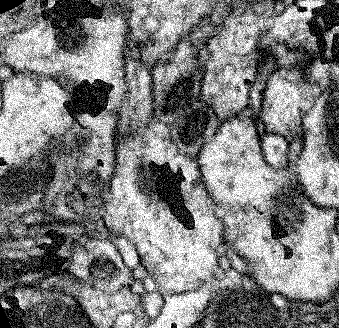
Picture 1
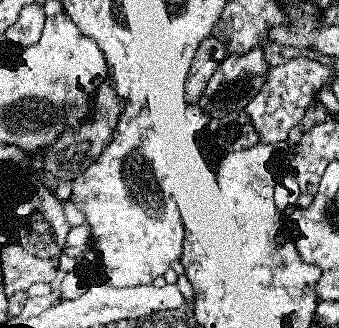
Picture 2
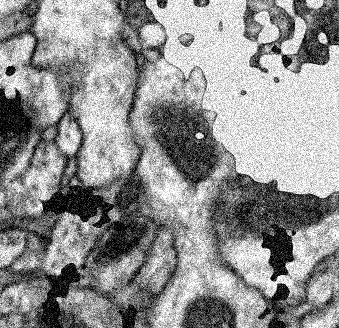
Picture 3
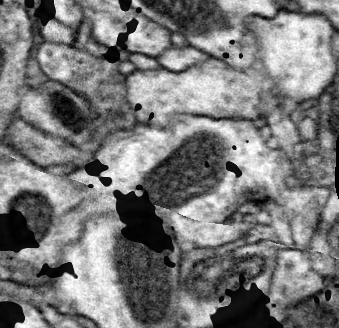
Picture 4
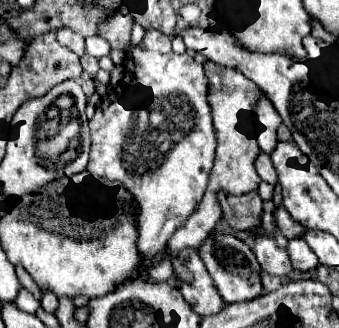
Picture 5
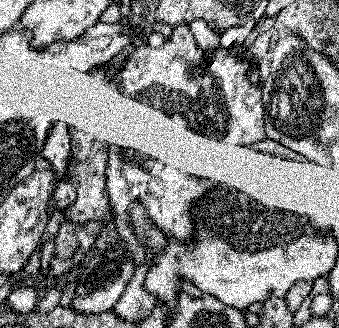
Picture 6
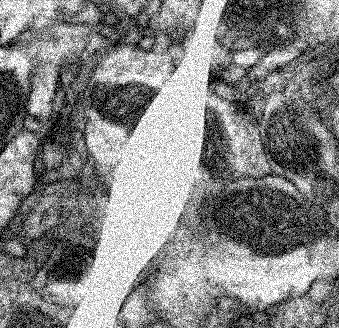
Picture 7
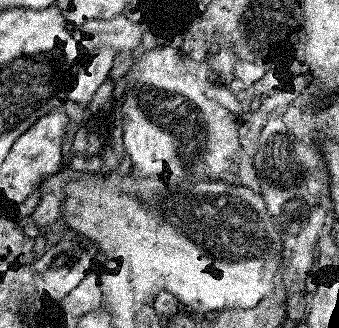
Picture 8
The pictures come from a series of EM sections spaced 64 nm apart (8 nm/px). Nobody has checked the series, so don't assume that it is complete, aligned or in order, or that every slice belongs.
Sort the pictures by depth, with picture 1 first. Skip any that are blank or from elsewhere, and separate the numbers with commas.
1, 2, 3, 4, 5, 6, 7, 8

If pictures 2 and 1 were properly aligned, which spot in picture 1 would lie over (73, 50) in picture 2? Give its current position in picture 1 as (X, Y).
(39, 99)

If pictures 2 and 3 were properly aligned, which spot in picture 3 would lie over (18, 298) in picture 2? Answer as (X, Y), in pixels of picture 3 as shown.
(285, 27)

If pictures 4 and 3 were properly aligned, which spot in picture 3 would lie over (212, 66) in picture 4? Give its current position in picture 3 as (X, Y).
(80, 102)

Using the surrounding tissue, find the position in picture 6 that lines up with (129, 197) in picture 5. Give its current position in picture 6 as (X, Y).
(213, 202)

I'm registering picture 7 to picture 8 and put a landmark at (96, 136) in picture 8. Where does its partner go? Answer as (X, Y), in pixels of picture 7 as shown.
(61, 145)

